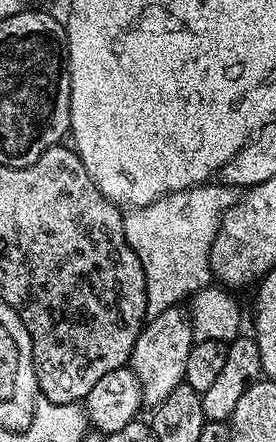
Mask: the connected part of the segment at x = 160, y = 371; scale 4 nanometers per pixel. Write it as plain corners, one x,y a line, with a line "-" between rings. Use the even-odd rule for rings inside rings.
183,305
166,308
166,312
145,321
130,359
130,369
142,384
145,407
155,408
162,404
162,400
166,400
166,396
170,396
170,392
184,381
186,356
190,356
193,341
192,319

